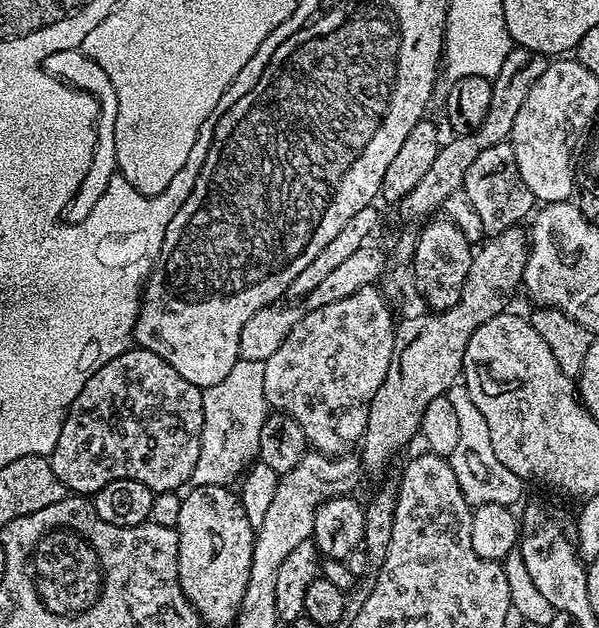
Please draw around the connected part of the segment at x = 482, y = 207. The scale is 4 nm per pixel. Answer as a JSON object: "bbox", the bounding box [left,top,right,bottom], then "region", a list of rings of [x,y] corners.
{"bbox":[462,141,532,236],"region":[[[510,141],[493,144],[493,148],[485,148],[477,160],[473,160],[469,172],[465,172],[462,194],[473,204],[473,212],[481,216],[484,235],[494,236],[505,232],[511,226],[519,226],[522,218],[532,213],[527,206],[525,180],[521,180],[521,172],[517,172],[517,156],[513,152]]]}

